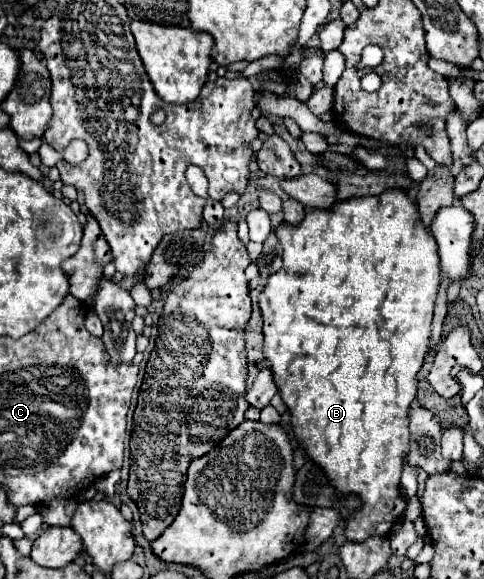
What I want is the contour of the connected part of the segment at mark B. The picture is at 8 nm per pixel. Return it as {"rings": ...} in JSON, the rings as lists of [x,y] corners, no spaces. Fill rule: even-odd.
{"rings":[[[404,188],[384,190],[380,196],[356,196],[342,202],[336,202],[326,210],[310,210],[306,208],[306,216],[298,226],[282,222],[276,228],[276,238],[282,244],[282,260],[284,266],[268,278],[264,292],[260,294],[260,310],[264,318],[264,354],[274,372],[274,382],[282,394],[284,404],[292,414],[292,426],[306,448],[306,454],[324,468],[332,484],[342,494],[358,494],[362,498],[362,508],[352,514],[346,522],[346,538],[354,542],[362,542],[372,534],[388,536],[388,530],[394,522],[398,522],[404,514],[406,500],[400,496],[400,474],[402,460],[408,452],[408,408],[416,398],[416,374],[422,368],[424,356],[428,352],[430,324],[434,314],[434,302],[440,286],[440,262],[438,262],[438,246],[430,230],[422,224],[416,200],[408,196]]]}

